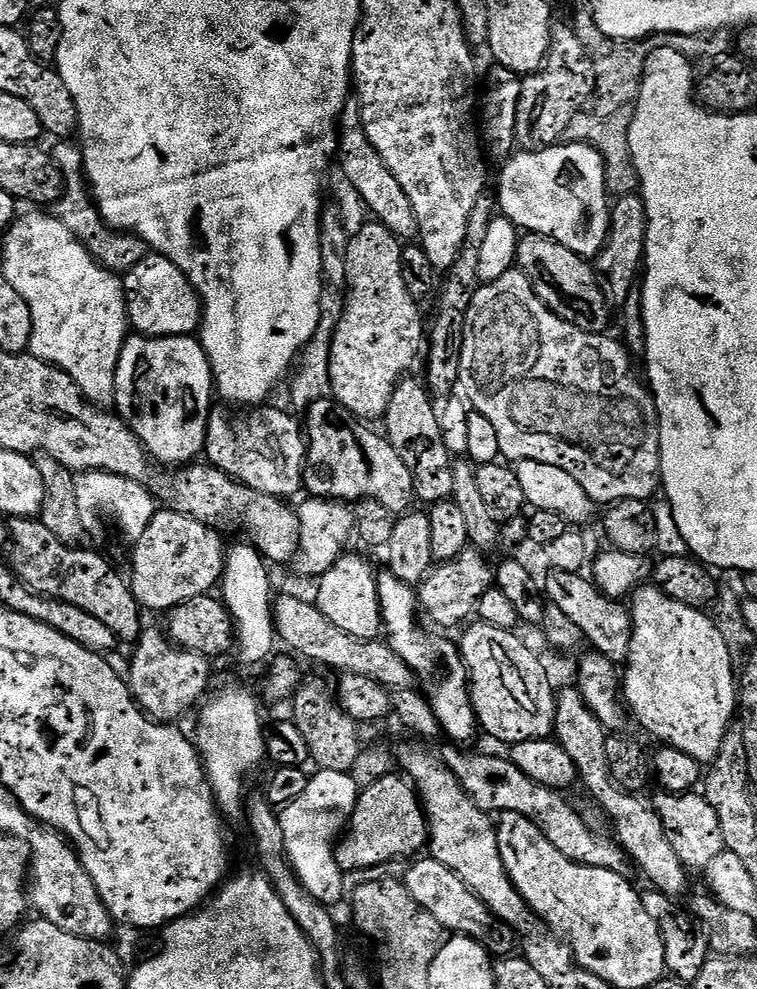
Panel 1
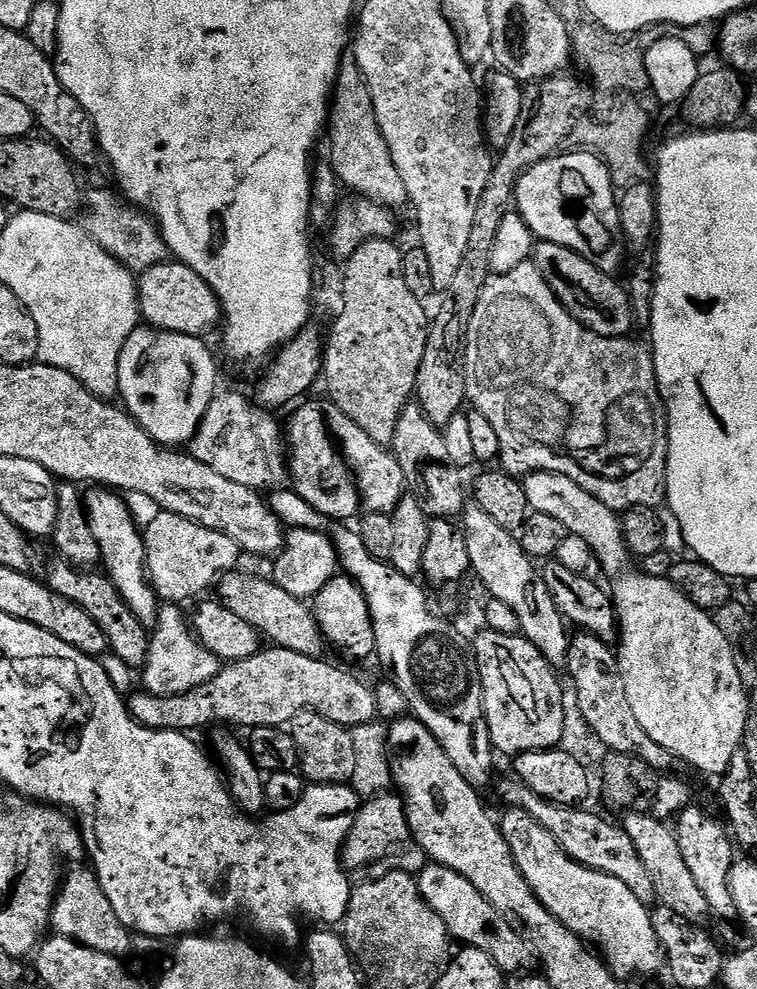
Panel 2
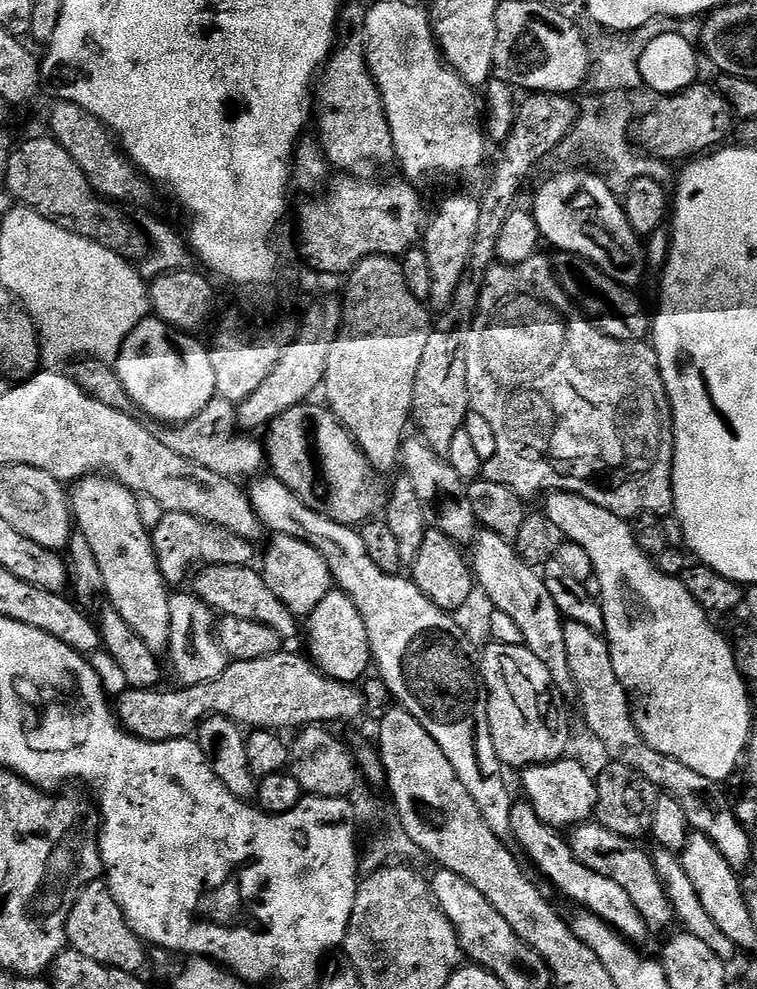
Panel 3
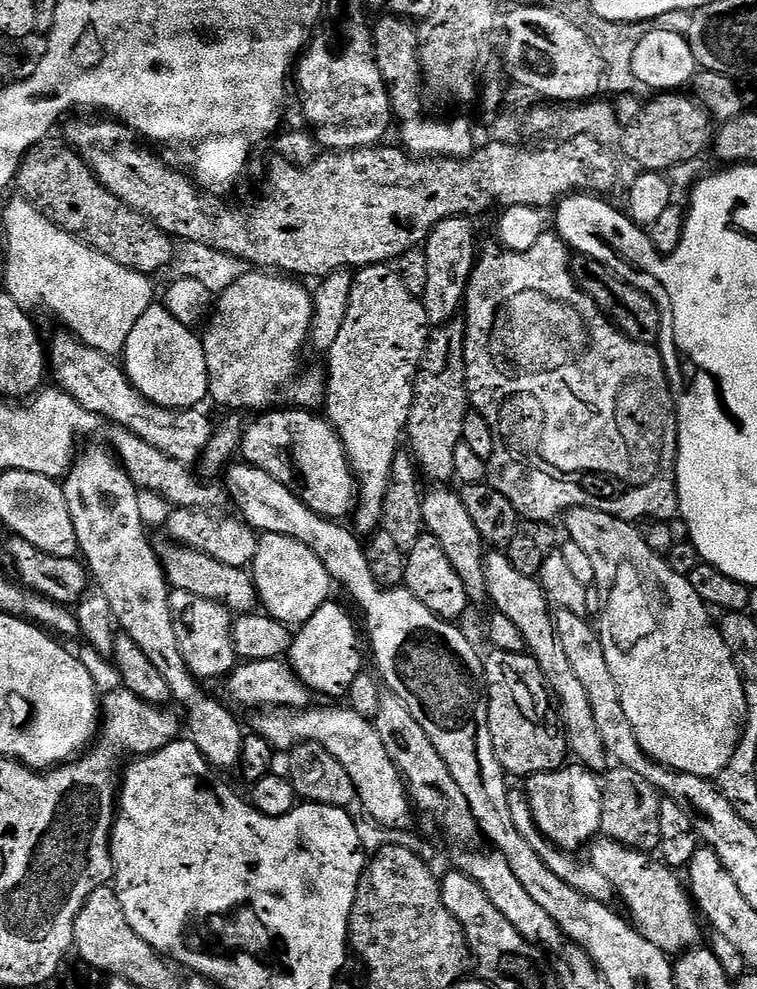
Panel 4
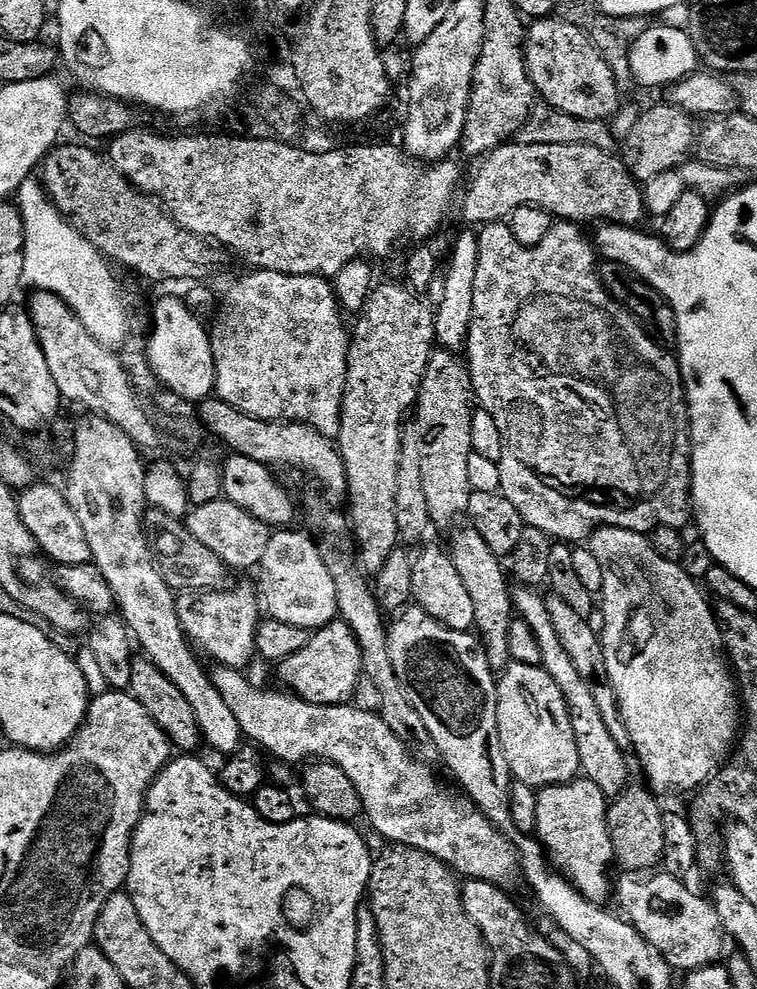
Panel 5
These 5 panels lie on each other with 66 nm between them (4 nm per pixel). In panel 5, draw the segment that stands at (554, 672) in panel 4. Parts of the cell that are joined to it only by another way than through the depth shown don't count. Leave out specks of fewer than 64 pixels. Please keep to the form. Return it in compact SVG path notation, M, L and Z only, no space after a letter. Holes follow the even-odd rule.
M516 586L511 589L512 607L515 615L530 626L530 630L538 638L538 648L540 650L540 664L558 682L558 690L562 690L562 698L566 698L566 706L570 714L570 722L574 726L574 742L578 742L578 758L580 759L580 771L606 798L615 798L629 787L628 780L628 760L625 749L620 748L614 742L613 735L610 734L605 725L605 719L598 710L598 705L594 702L594 695L589 682L578 674L577 667L574 666L573 659L566 654L565 647L558 640L557 631L550 620L550 613L547 610L547 602L537 589L527 586Z

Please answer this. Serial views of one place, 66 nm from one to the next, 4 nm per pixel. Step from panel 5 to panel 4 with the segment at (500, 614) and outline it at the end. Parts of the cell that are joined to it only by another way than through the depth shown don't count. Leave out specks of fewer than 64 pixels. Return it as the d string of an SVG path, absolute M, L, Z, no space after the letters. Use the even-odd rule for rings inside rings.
M438 486L436 490L428 490L424 495L423 520L427 533L439 538L440 545L450 558L451 565L458 570L466 586L469 601L483 600L487 597L487 576L485 562L487 549L483 538L478 531L478 526L470 517L470 512L465 506L463 497L456 491L448 490L446 486Z

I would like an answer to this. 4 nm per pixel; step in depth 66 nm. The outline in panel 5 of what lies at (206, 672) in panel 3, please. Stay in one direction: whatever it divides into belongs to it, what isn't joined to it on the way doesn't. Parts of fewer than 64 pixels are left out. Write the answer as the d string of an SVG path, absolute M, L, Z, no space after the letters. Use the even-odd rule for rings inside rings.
M240 584L237 588L225 586L217 588L214 592L182 592L176 597L176 609L178 610L178 622L182 630L188 635L189 641L205 657L216 660L221 668L247 669L247 664L256 656L256 631L262 619L262 601L257 589L248 584Z

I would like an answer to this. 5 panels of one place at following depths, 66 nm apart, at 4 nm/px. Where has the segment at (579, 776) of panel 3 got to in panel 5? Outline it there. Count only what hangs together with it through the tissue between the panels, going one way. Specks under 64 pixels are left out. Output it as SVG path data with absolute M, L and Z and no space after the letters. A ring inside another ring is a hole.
M577 778L571 784L541 788L536 793L535 835L544 847L548 863L588 900L603 905L604 899L614 892L613 877L608 877L608 867L613 867L612 843L608 829L609 801L587 778Z

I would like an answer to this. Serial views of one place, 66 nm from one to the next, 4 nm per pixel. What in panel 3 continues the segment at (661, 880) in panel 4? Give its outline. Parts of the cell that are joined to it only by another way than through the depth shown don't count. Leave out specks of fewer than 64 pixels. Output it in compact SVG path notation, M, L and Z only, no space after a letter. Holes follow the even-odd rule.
M595 822L577 824L567 833L566 839L570 855L578 858L582 866L610 878L610 882L618 882L618 886L622 886L622 890L630 894L630 899L634 901L638 914L642 914L649 933L656 934L674 924L670 898L664 893L660 877L652 864L652 857L639 848L641 845L637 841L627 840L624 836L614 834L614 830L606 830L606 826Z

